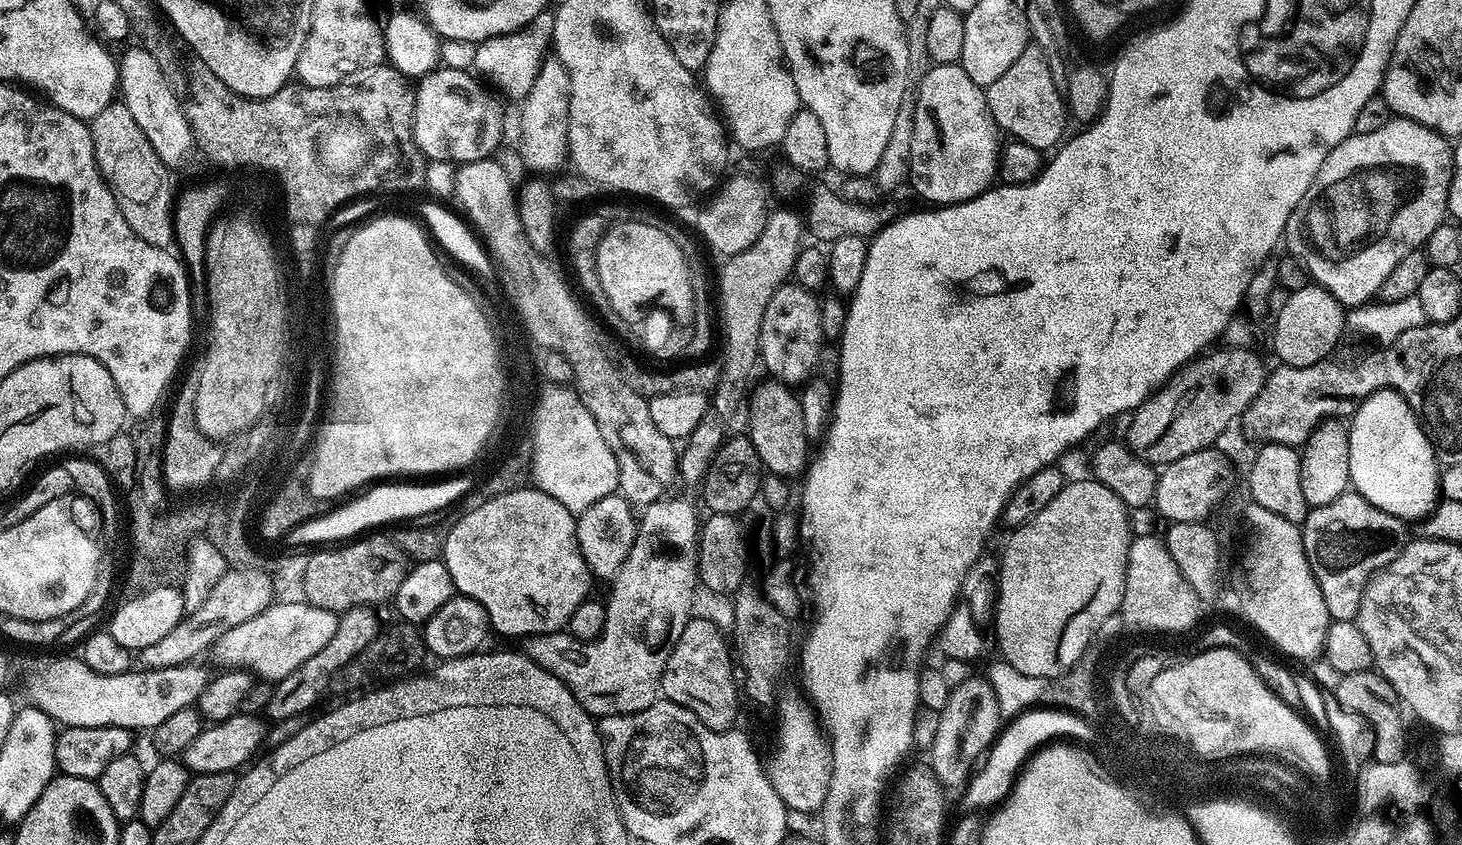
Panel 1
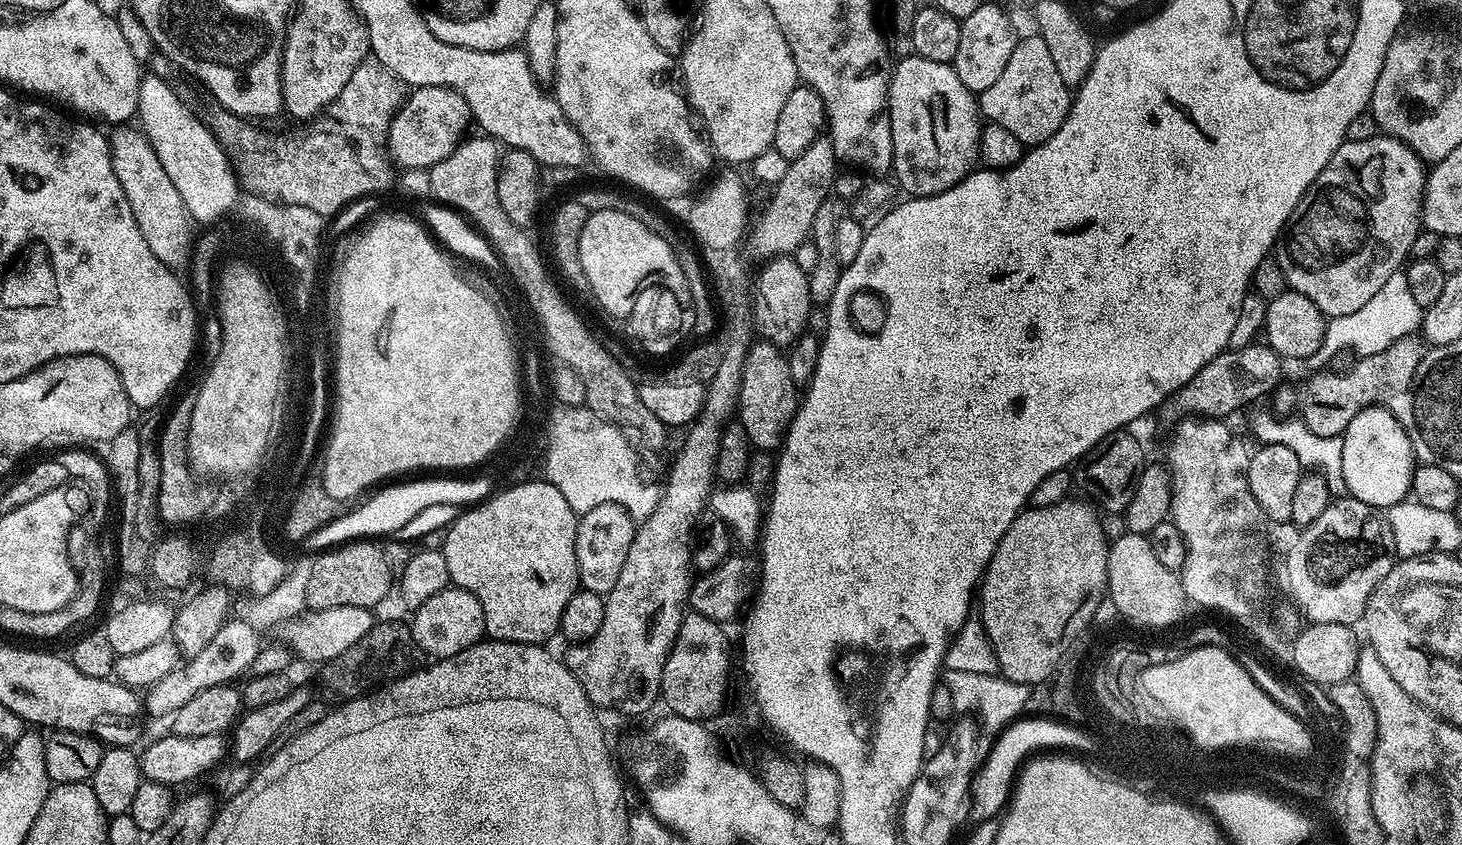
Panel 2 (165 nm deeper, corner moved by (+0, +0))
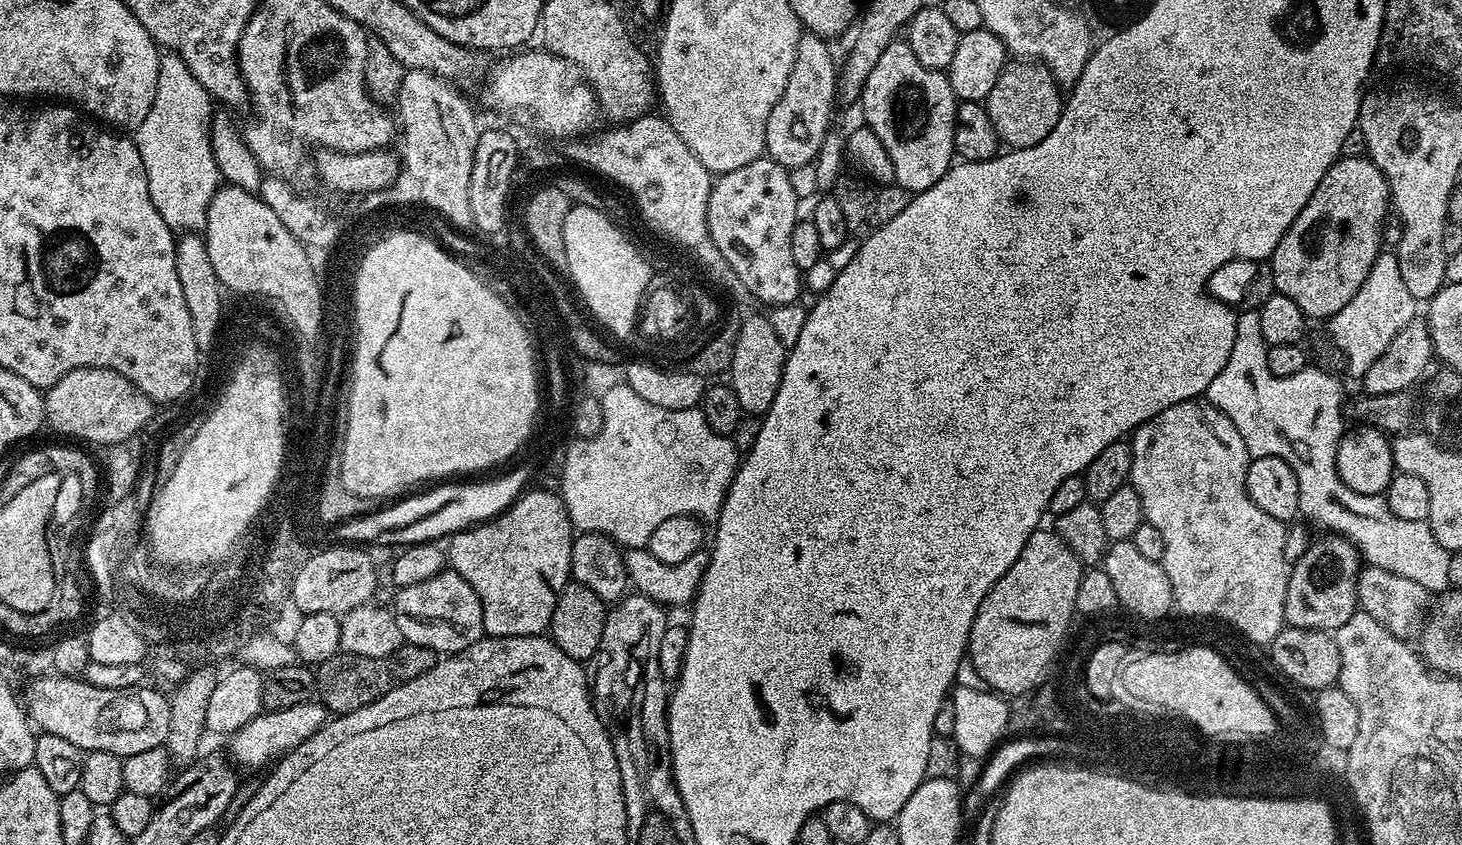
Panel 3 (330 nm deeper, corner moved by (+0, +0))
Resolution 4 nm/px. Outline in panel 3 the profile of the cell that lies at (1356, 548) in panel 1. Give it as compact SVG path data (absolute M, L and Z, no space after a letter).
M1324 534L1321 540L1313 539L1308 545L1306 554L1291 565L1286 586L1286 602L1284 603L1284 623L1290 628L1309 628L1319 632L1335 633L1358 610L1356 587L1362 567L1362 555L1347 539L1339 534Z

